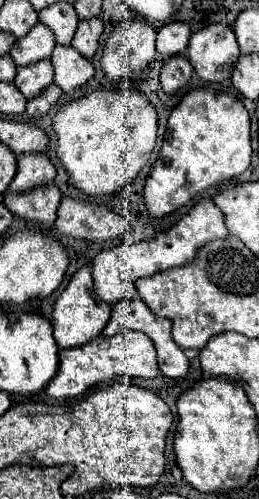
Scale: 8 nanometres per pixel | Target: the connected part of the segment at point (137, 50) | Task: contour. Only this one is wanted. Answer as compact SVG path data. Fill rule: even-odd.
M134 18L119 24L106 40L102 68L106 76L120 82L138 68L148 68L156 58L156 30L150 22Z

